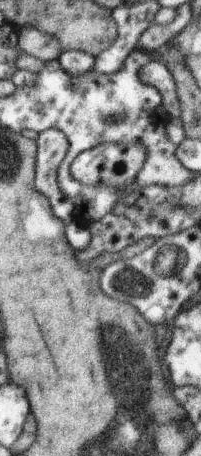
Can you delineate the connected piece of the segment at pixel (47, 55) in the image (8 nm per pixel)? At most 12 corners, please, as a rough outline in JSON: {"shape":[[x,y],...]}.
{"shape":[[22,28],[23,52],[44,61],[58,60],[61,43],[36,28]]}

